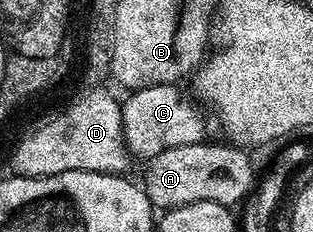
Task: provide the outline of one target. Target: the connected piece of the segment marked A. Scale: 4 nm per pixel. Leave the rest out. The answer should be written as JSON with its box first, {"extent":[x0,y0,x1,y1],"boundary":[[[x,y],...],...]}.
{"extent":[144,140,256,212],"boundary":[[[207,140],[168,148],[145,163],[144,189],[151,206],[162,212],[193,202],[215,202],[234,208],[255,189],[256,175],[246,155],[249,153],[233,144],[213,146],[212,142]]]}

